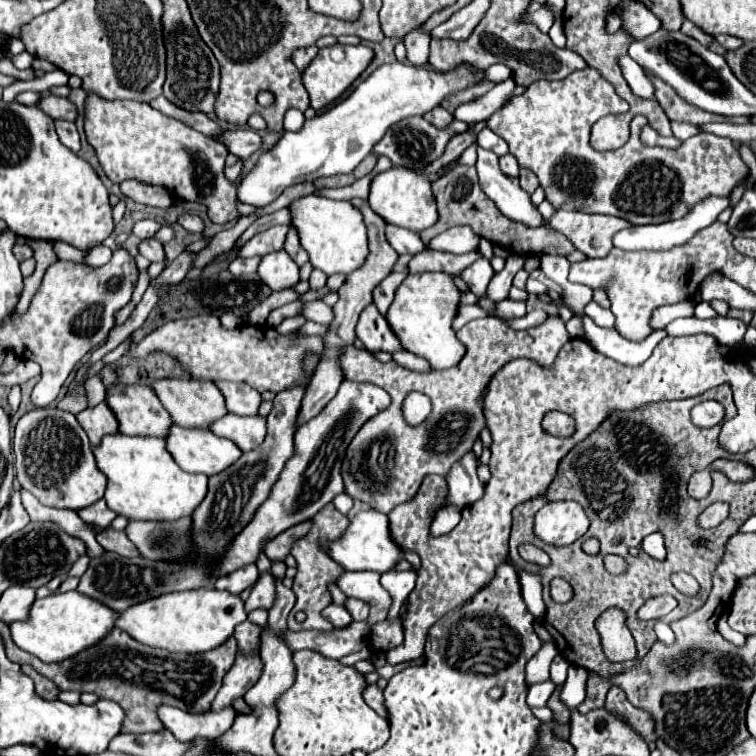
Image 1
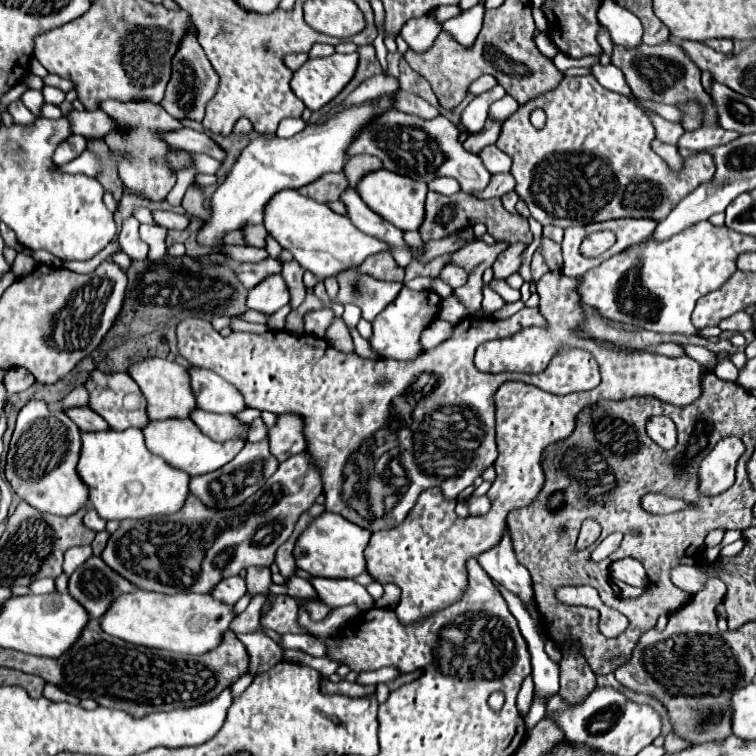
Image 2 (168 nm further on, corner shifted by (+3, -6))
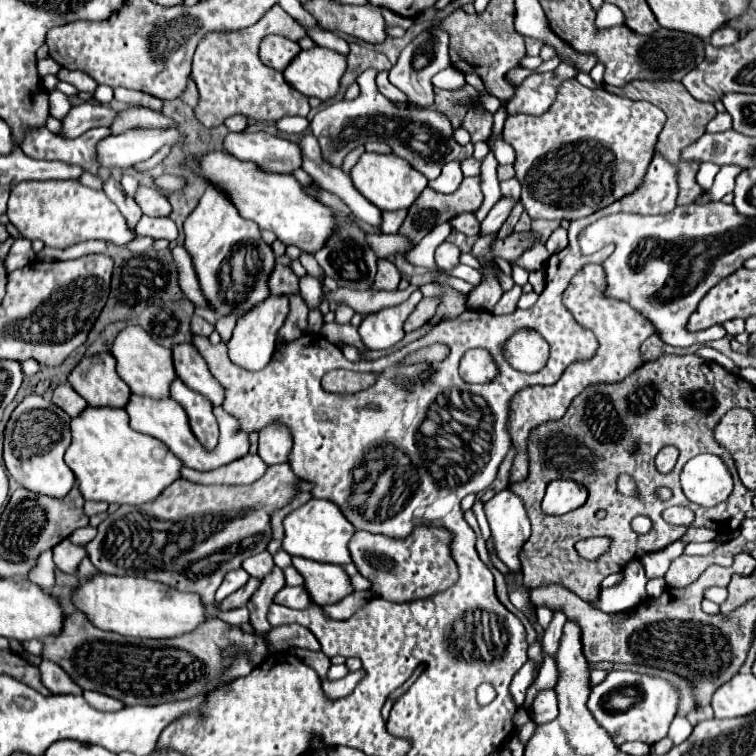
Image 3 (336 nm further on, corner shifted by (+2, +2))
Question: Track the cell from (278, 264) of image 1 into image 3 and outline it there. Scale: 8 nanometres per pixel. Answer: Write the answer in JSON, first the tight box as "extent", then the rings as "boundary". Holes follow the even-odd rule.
{"extent":[227,294,289,370],"boundary":[[[271,294],[263,302],[259,302],[257,306],[253,306],[245,314],[241,314],[239,320],[237,320],[237,326],[233,330],[233,336],[227,342],[231,360],[237,366],[247,368],[247,370],[261,370],[261,368],[265,368],[265,364],[271,360],[271,354],[275,350],[275,338],[277,338],[279,328],[285,322],[287,312],[289,312],[289,298]]]}

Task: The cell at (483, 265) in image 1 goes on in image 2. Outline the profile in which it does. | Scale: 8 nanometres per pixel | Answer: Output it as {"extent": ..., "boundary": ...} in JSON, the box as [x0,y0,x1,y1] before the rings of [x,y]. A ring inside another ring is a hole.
{"extent":[440,264,468,288],"boundary":[[[446,264],[446,266],[442,268],[442,272],[440,272],[440,278],[442,278],[446,284],[450,284],[452,288],[460,288],[460,286],[466,284],[468,274],[466,274],[460,266],[456,266],[456,264]]]}

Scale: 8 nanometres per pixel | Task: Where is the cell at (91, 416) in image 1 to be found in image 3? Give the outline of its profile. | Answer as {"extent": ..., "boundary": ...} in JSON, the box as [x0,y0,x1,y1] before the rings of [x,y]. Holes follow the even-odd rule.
{"extent":[51,384,87,418],"boundary":[[[69,384],[57,386],[51,400],[53,400],[59,408],[63,408],[71,418],[77,418],[77,416],[87,408],[87,402],[85,402]]]}

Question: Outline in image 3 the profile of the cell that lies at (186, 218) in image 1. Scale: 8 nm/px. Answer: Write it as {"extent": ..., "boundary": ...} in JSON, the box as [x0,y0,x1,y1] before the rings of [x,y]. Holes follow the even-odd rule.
{"extent":[135,188,171,216],"boundary":[[[139,188],[135,200],[141,206],[143,214],[147,216],[169,216],[171,214],[169,200],[151,188]]]}

